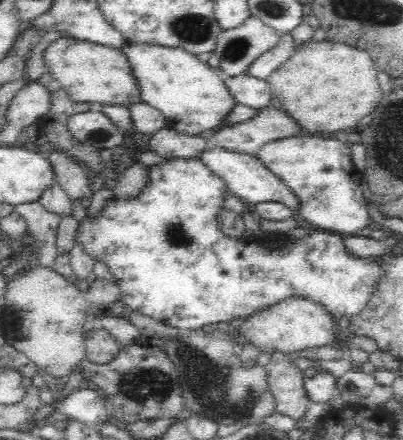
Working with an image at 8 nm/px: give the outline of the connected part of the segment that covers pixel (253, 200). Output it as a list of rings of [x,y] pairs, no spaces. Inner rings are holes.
[[[214,147],[201,153],[199,159],[213,174],[220,176],[227,186],[228,193],[235,195],[248,208],[262,202],[280,202],[285,204],[292,215],[300,215],[302,213],[302,200],[295,194],[292,188],[286,186],[284,182],[273,174],[255,155],[240,154],[238,152],[230,152],[222,150],[222,148]]]

